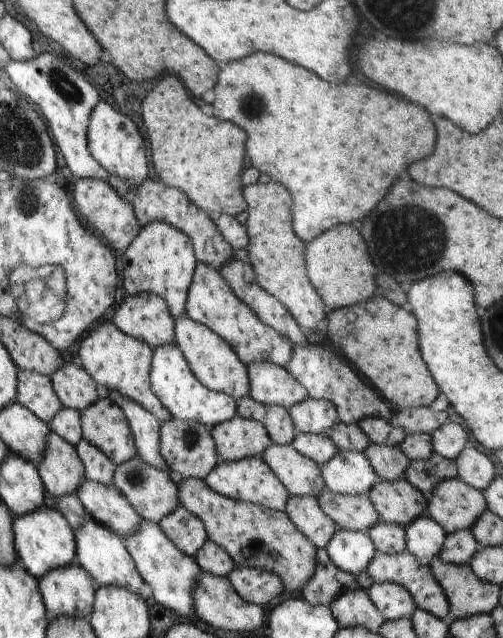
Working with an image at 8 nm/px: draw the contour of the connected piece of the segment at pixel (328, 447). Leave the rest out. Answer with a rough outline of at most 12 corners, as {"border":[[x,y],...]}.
{"border":[[296,433],[292,446],[322,466],[336,454],[328,433]]}

